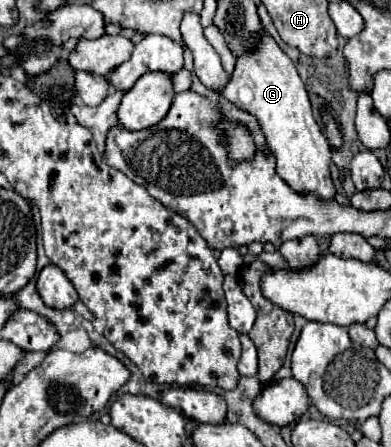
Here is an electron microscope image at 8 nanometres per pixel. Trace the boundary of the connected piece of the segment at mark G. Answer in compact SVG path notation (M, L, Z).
M261 34L255 50L237 58L235 74L227 86L219 88L219 96L237 108L253 114L263 130L269 150L277 158L277 174L297 192L313 192L323 200L335 196L331 182L331 148L319 124L313 118L305 84L301 82L293 60L277 46L269 34Z

